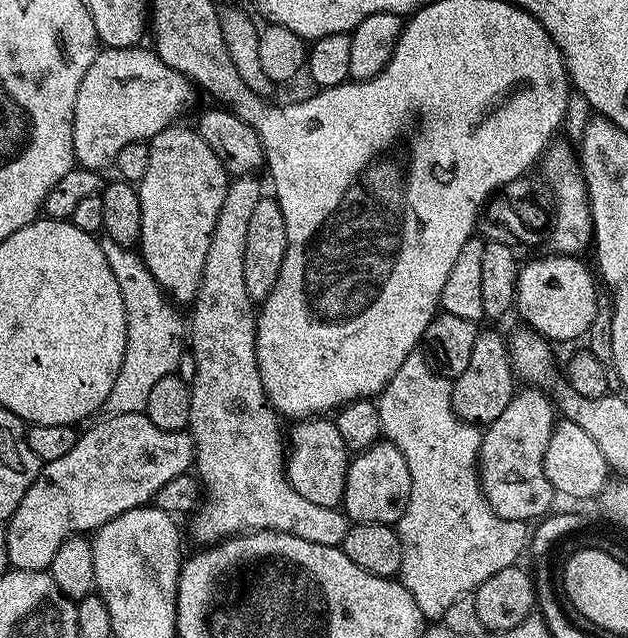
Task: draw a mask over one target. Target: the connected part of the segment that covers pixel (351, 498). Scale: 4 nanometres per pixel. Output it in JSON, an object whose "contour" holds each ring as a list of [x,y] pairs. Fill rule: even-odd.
{"contour":[[[384,439],[372,445],[371,448],[356,454],[349,462],[347,483],[345,484],[345,499],[343,512],[350,522],[363,525],[396,526],[407,507],[407,499],[411,495],[411,473],[407,471],[407,461],[403,459],[403,451]]]}

